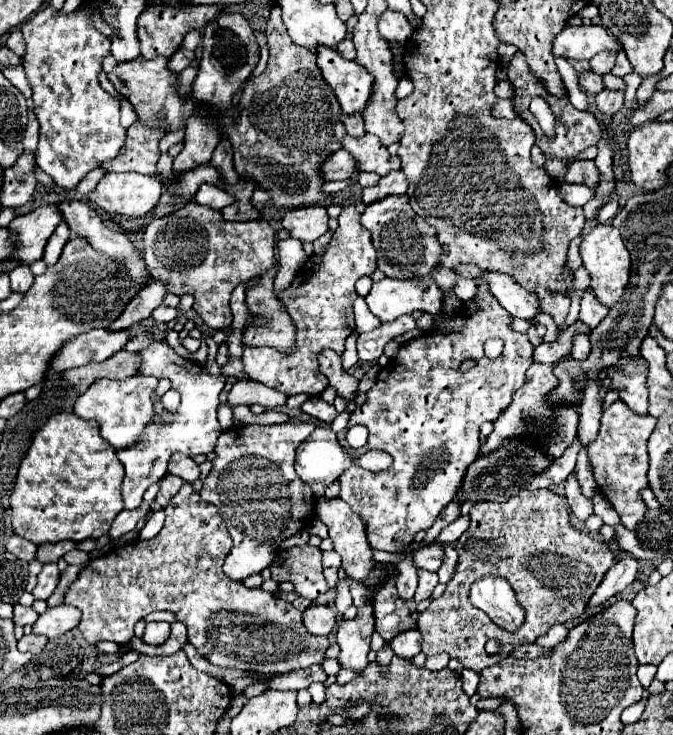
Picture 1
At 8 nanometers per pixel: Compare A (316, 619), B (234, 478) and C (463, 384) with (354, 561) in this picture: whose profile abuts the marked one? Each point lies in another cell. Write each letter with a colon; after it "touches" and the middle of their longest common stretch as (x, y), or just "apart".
A: apart
B: touches (314, 508)
C: touches (361, 518)

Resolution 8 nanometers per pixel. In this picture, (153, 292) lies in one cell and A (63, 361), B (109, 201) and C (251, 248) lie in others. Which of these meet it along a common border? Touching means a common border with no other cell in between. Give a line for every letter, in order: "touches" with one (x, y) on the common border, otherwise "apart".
A: touches (118, 328)
B: apart
C: touches (161, 282)

